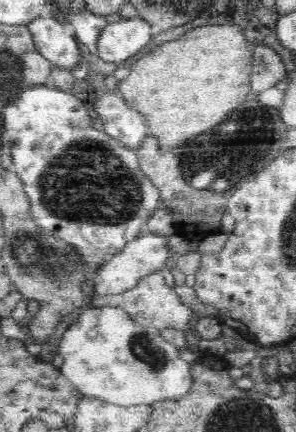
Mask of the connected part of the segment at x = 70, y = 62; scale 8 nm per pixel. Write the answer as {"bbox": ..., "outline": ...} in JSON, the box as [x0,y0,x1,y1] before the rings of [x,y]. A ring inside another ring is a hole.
{"bbox":[26,17,81,70],"outline":[[[39,17],[33,22],[29,22],[26,26],[29,28],[31,36],[33,36],[37,52],[50,61],[53,67],[72,70],[79,64],[81,51],[77,44],[76,35],[70,27],[57,22],[54,18],[49,19],[49,17]]]}

